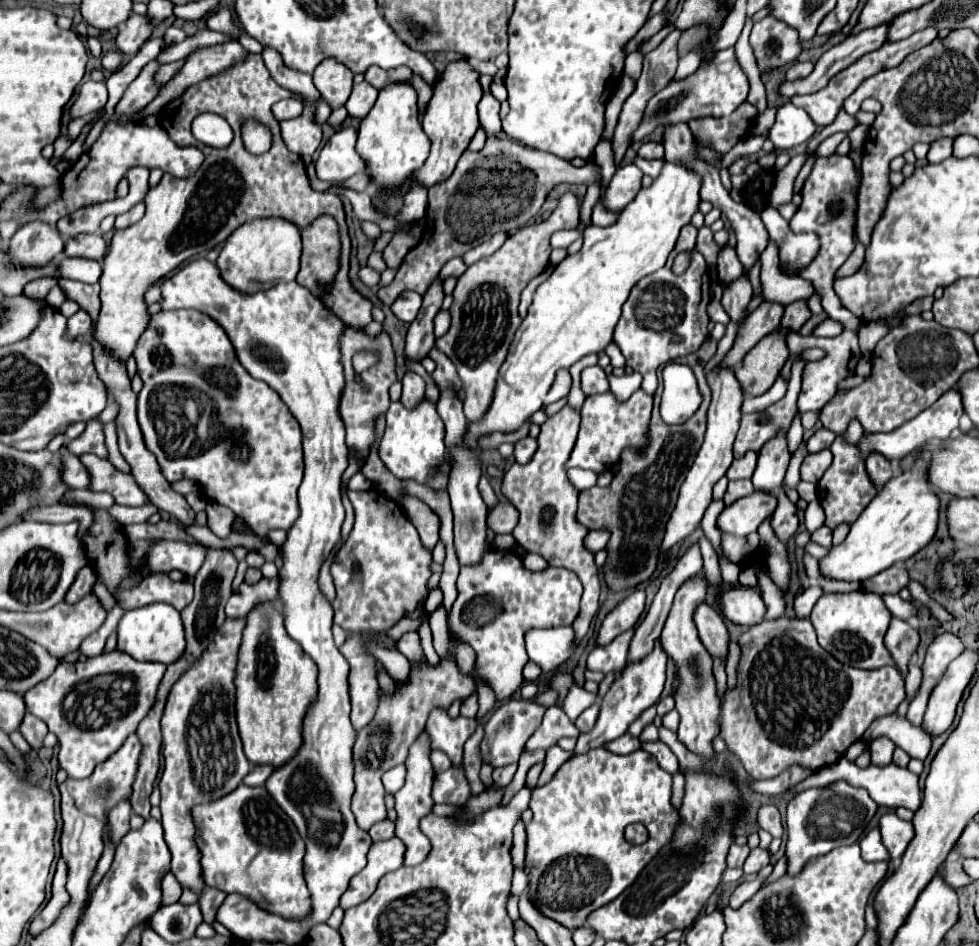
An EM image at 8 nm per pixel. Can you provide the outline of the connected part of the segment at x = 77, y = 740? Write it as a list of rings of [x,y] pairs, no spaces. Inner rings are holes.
[[[115,605],[109,611],[109,615],[107,615],[105,623],[101,625],[101,629],[95,631],[93,635],[89,635],[83,641],[79,653],[87,655],[89,657],[87,661],[75,661],[75,663],[59,661],[59,665],[57,665],[57,669],[53,671],[51,677],[47,677],[45,681],[41,681],[39,685],[35,685],[31,691],[27,691],[23,695],[27,711],[33,713],[35,717],[43,719],[47,723],[49,731],[53,731],[59,737],[59,745],[61,745],[59,765],[73,779],[89,777],[97,763],[111,757],[123,745],[123,741],[131,733],[135,733],[139,721],[153,707],[159,681],[161,681],[161,677],[165,673],[163,663],[137,661],[137,659],[129,657],[127,653],[121,653],[119,649],[115,649],[111,653],[101,653],[103,647],[105,647],[107,637],[115,631],[117,621],[123,617],[123,613],[125,611],[121,609],[121,605]],[[101,675],[131,677],[133,689],[127,695],[129,699],[127,701],[115,701],[113,697],[103,693],[103,689],[95,683],[95,679],[101,677]]]

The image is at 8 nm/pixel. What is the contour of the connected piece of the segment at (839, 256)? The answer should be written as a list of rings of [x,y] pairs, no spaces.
[[[833,153],[829,157],[817,157],[811,177],[807,177],[807,181],[801,189],[803,203],[799,205],[797,213],[789,221],[789,227],[793,229],[793,233],[813,231],[821,239],[817,259],[813,259],[805,269],[799,269],[797,275],[813,281],[813,287],[821,293],[825,313],[831,319],[841,321],[845,325],[845,329],[853,329],[853,331],[859,329],[861,321],[857,321],[857,317],[853,317],[853,313],[849,313],[841,305],[839,297],[833,291],[833,279],[835,279],[833,275],[855,249],[853,235],[855,235],[855,219],[857,219],[857,189],[859,189],[859,171],[855,169],[855,163],[849,155]]]

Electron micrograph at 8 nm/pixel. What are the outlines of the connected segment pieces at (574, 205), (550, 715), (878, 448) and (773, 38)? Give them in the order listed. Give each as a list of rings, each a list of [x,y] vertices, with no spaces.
[[[567,191],[561,195],[559,205],[551,213],[551,217],[539,225],[529,221],[523,229],[511,235],[497,253],[479,263],[471,265],[459,279],[453,293],[451,305],[451,329],[445,337],[437,339],[435,347],[443,351],[453,365],[465,385],[465,399],[463,399],[463,413],[467,421],[477,421],[485,409],[489,409],[489,401],[493,399],[493,381],[501,365],[505,363],[507,349],[513,341],[515,331],[521,325],[517,307],[519,295],[523,287],[537,277],[549,265],[551,245],[549,239],[555,231],[561,229],[575,229],[579,225],[579,199],[575,193]]]
[[[549,707],[543,723],[539,725],[539,729],[529,737],[525,749],[535,751],[535,749],[549,749],[553,745],[557,745],[557,741],[561,737],[579,737],[579,729],[569,721],[569,717],[565,715],[565,711],[561,707]]]
[[[951,389],[947,391],[939,401],[935,401],[929,409],[925,409],[923,413],[919,413],[913,421],[907,421],[905,425],[901,425],[899,429],[891,431],[891,433],[863,433],[861,441],[859,441],[859,453],[861,459],[867,459],[871,453],[879,453],[889,461],[899,461],[905,455],[913,453],[915,449],[923,447],[929,441],[943,441],[949,439],[953,431],[959,429],[959,419],[963,415],[963,403],[961,403],[961,395]]]
[[[765,17],[753,25],[751,45],[761,71],[787,65],[801,53],[797,31],[775,17]]]

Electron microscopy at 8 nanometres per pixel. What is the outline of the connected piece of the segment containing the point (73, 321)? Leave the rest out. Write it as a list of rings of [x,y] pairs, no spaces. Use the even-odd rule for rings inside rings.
[[[79,309],[73,317],[69,317],[67,321],[67,337],[69,339],[75,339],[77,335],[83,335],[83,333],[89,333],[93,327],[93,319],[89,317],[89,313],[85,313],[83,309]]]

